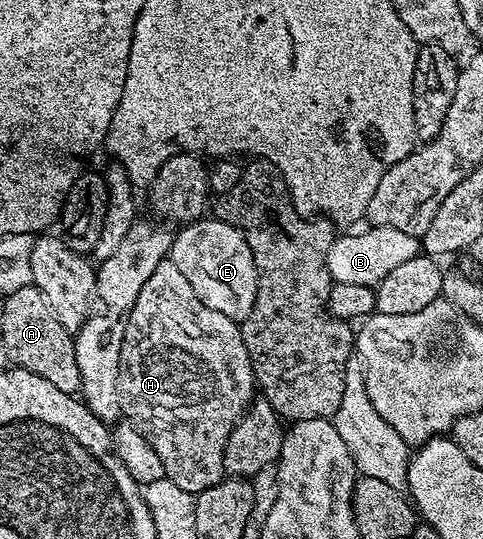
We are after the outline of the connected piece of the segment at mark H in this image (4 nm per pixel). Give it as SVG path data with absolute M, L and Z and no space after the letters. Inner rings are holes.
M163 260L159 263L159 267L155 267L151 279L147 279L147 283L143 283L143 287L139 291L139 299L135 299L135 307L131 307L131 315L127 319L127 327L123 331L123 347L119 355L117 394L119 395L121 417L130 421L139 431L139 435L143 435L143 439L147 439L147 443L151 443L151 447L155 447L155 455L159 455L159 460L163 463L165 476L171 483L175 483L175 487L183 487L183 491L196 495L207 491L207 487L215 487L215 483L219 483L226 476L223 467L223 451L227 447L227 439L233 428L236 427L239 418L249 410L249 406L255 400L253 364L247 355L247 343L243 343L240 324L220 311L207 307L207 303L203 303L199 299L199 295L195 295L191 283L187 283L186 277L171 260Z

